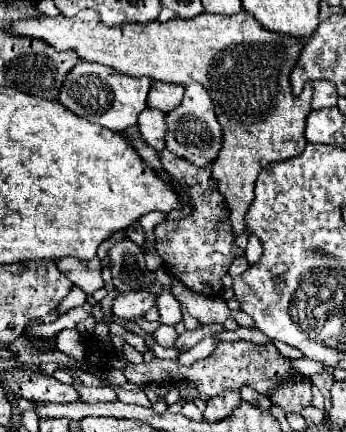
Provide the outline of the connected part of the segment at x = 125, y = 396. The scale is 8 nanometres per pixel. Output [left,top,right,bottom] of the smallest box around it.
[113,387,151,407]

